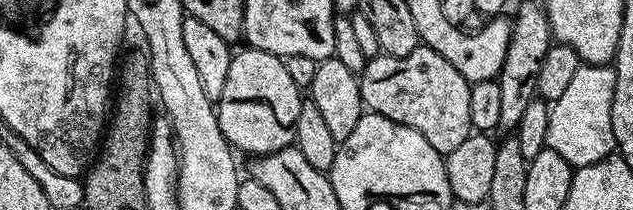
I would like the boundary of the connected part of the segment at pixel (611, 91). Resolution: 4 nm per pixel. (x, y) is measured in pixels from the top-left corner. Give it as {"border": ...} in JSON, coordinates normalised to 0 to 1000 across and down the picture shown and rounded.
{"border":[[[923,300],[902,357],[902,400],[880,481],[872,486],[864,586],[864,705],[883,719],[896,776],[912,805],[946,776],[970,724],[965,605],[965,490],[972,452],[975,338],[967,305],[926,310]]]}

